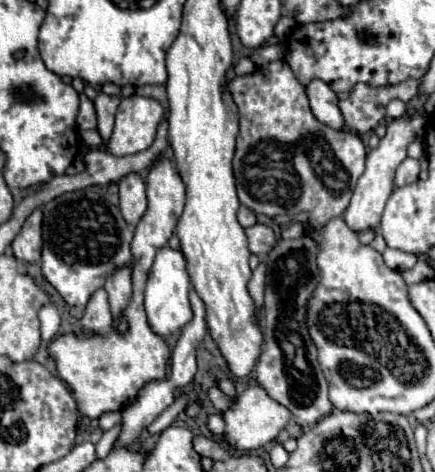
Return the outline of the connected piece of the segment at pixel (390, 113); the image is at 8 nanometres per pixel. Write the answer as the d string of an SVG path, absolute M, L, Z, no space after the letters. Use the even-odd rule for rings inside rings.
M393 99L393 101L389 101L389 105L387 105L387 117L389 117L389 119L401 117L405 111L407 111L407 105L405 105L403 101L399 101L399 99Z

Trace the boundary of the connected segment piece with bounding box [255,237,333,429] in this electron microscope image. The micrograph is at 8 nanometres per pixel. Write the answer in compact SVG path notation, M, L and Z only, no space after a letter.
M301 241L301 245L287 245L287 255L275 255L275 249L267 255L267 283L265 283L265 349L257 363L255 381L263 387L273 401L291 411L293 421L299 427L311 427L321 417L333 411L327 395L327 381L317 363L317 349L307 333L305 305L311 297L319 269L315 263L317 241Z

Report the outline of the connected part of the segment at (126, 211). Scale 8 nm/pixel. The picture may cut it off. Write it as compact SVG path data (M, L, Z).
M129 173L119 181L119 209L129 225L137 225L147 209L145 181L137 173Z

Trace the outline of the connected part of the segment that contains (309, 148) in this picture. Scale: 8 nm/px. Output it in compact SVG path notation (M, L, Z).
M273 61L255 73L235 77L229 83L229 91L241 115L241 129L233 157L239 201L251 211L263 215L267 215L267 207L295 207L297 211L307 211L315 227L321 227L329 219L341 215L347 209L357 179L365 169L365 145L361 137L349 129L331 129L315 119L309 109L305 85L297 81L287 61Z

